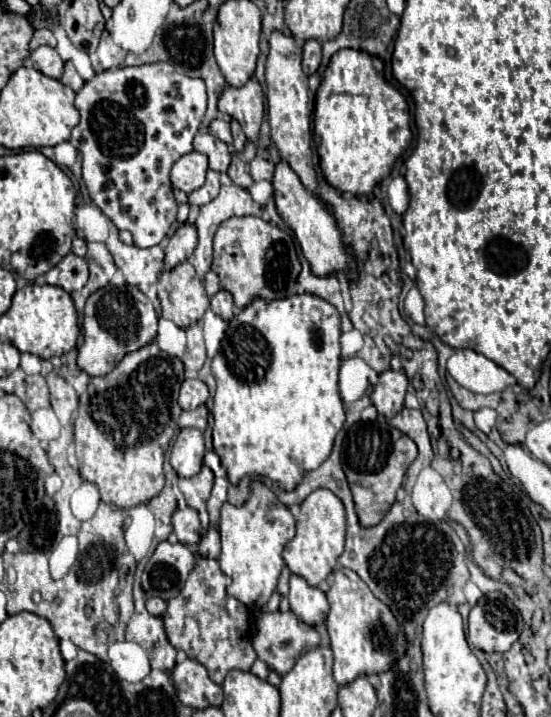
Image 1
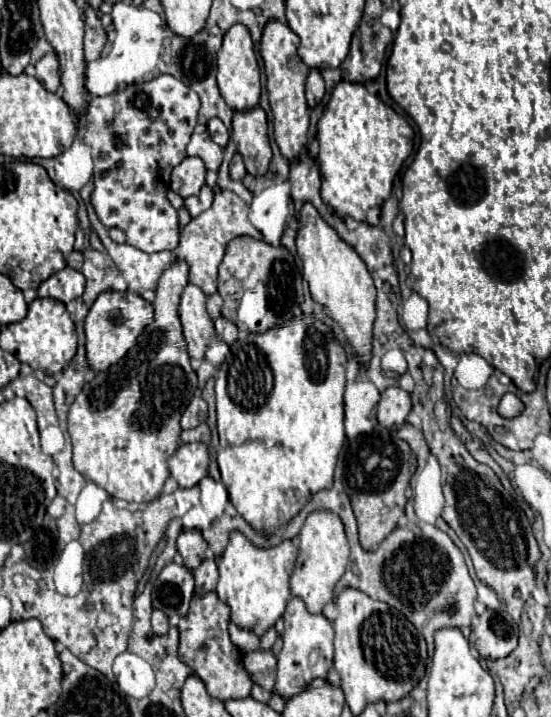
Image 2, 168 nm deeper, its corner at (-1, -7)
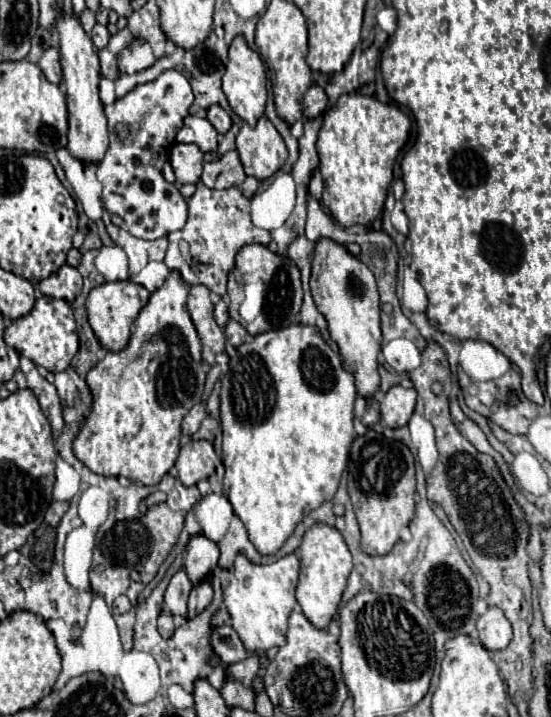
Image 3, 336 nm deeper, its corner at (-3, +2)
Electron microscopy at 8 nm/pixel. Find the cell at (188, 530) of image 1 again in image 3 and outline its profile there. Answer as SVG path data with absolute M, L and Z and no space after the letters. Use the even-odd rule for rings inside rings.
M193 535L185 549L185 571L191 579L191 583L203 581L207 575L211 575L213 567L219 559L219 547L205 535Z

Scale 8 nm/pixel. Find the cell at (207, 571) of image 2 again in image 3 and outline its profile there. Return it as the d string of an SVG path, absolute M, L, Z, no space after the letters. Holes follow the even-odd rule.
M203 579L199 585L195 585L189 593L189 617L195 617L201 613L213 599L213 587L209 579Z

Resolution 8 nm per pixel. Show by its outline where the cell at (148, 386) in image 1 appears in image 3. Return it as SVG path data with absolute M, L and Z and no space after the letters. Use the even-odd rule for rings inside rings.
M169 271L163 285L149 297L147 305L135 319L135 329L127 347L117 353L105 353L105 357L87 373L87 385L93 401L77 437L73 439L73 453L93 473L103 477L125 477L141 485L155 485L175 465L183 415L201 399L205 383L201 341L187 313L187 293L189 285L183 283L179 271Z

